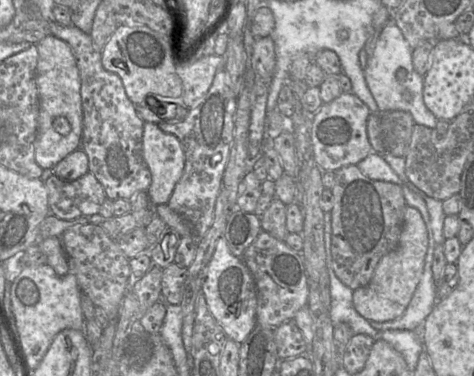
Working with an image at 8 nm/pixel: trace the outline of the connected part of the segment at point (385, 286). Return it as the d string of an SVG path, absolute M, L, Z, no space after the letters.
M406 206L398 246L381 258L366 286L353 290L352 302L355 310L368 321L384 322L400 317L421 280L427 250L428 232L425 222L416 208Z

